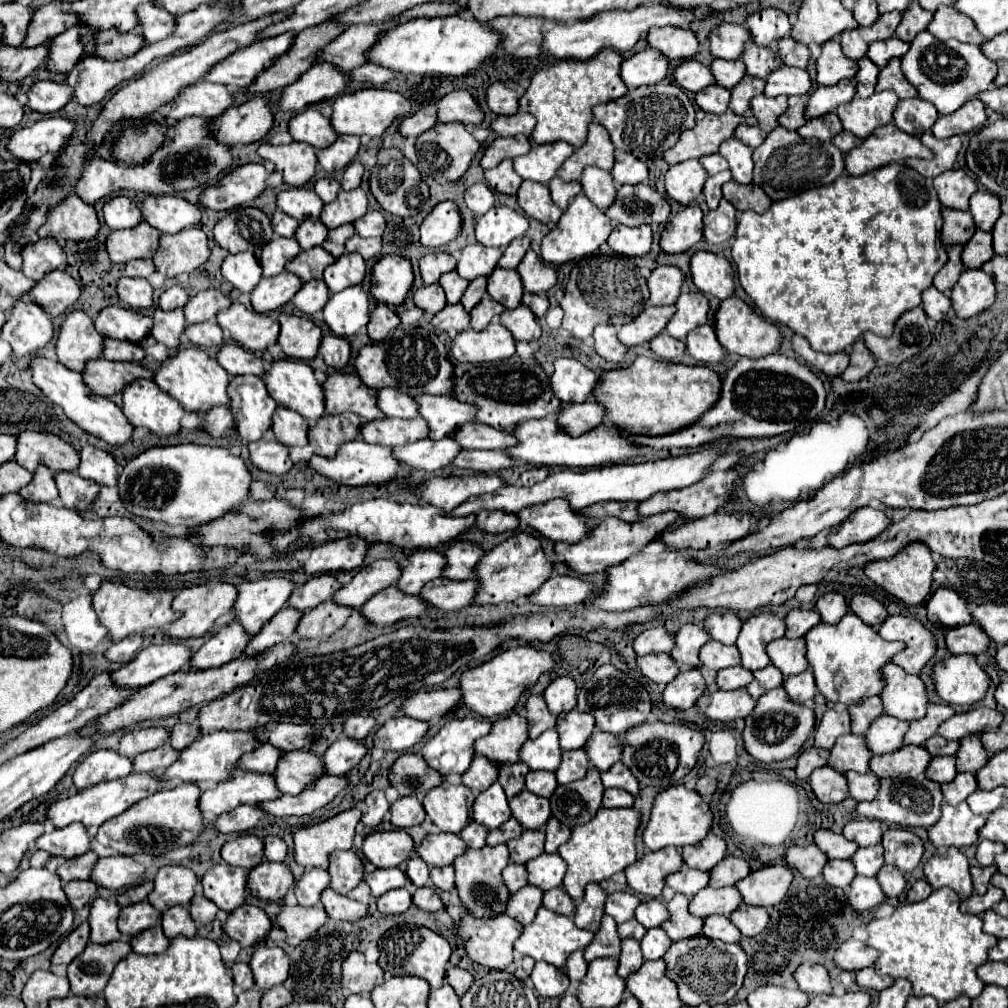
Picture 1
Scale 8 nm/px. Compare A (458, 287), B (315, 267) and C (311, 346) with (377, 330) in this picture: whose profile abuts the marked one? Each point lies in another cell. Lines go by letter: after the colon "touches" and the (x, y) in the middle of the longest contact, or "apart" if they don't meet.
A: apart
B: apart
C: apart

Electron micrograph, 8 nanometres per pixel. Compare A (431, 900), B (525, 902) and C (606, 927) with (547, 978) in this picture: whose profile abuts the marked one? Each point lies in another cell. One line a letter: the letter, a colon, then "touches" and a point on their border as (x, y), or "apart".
A: apart
B: apart
C: apart

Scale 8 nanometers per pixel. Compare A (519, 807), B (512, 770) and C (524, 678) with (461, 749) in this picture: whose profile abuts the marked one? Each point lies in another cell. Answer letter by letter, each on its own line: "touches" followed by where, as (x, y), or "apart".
A: apart
B: apart
C: touches (483, 717)

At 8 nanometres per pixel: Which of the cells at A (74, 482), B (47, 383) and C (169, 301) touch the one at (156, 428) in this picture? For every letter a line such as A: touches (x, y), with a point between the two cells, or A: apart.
A: apart
B: touches (126, 417)
C: apart

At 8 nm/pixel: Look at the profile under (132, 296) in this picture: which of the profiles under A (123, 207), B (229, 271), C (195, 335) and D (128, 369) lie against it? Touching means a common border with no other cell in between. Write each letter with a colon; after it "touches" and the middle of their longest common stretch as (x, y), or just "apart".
A: apart
B: apart
C: apart
D: apart

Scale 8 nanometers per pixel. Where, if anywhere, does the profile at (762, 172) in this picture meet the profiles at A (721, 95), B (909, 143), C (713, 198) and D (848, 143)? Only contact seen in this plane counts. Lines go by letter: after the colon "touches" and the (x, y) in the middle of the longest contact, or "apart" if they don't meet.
A: apart
B: touches (844, 164)
C: apart
D: touches (838, 147)

